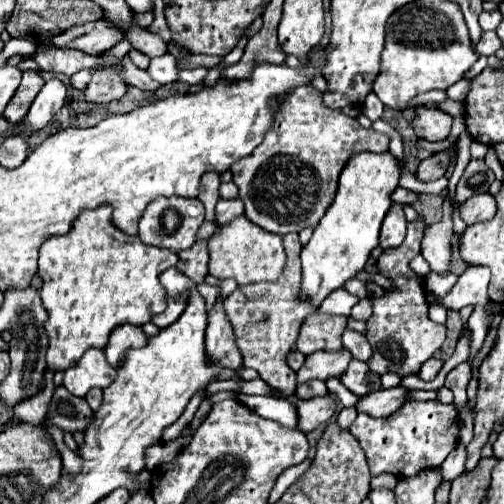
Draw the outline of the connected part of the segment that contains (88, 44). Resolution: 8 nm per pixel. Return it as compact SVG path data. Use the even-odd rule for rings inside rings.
M99 19L95 23L85 23L79 27L71 27L69 31L63 31L51 39L55 47L71 47L85 53L99 53L107 51L113 45L117 45L123 39L123 31L117 27L111 27L105 19Z

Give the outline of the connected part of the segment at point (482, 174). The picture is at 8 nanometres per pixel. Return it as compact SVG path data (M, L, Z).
M471 159L467 169L463 171L459 183L457 183L457 191L455 191L455 199L461 205L465 199L469 199L475 193L485 193L489 191L489 185L495 181L493 171L485 165L483 159Z

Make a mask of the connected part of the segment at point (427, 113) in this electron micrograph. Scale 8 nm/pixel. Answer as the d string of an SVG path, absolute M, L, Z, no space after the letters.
M419 107L419 109L415 109L415 119L411 125L419 139L433 143L433 141L443 141L449 137L451 123L453 123L453 119L443 111Z

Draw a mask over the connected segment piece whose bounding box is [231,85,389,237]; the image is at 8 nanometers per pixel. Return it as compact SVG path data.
M311 85L291 89L283 99L275 99L271 103L271 109L275 119L263 143L251 155L237 159L231 165L231 173L233 183L239 189L239 199L245 203L247 219L263 227L265 231L283 237L287 233L301 233L305 227L315 227L335 197L337 181L347 161L363 151L371 153L389 151L389 137L373 129L363 129L357 119L347 117L341 111L323 107L323 93Z

